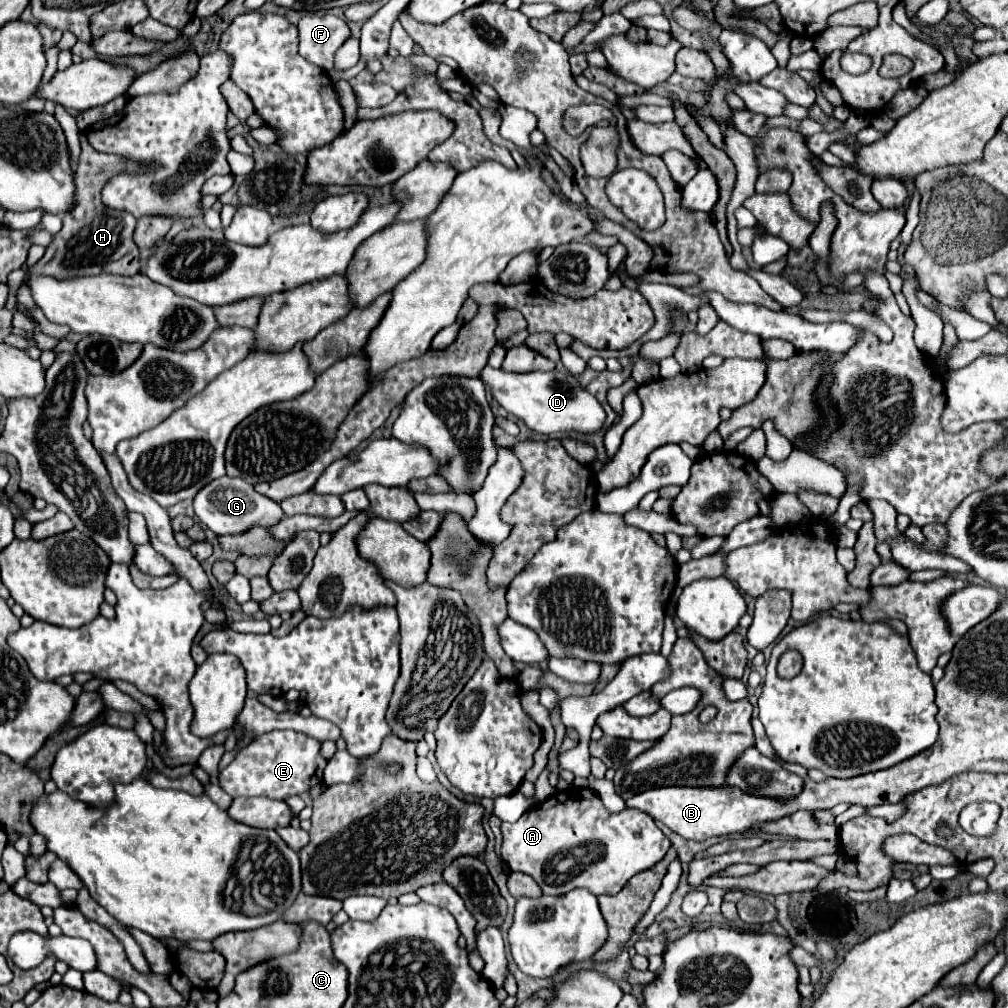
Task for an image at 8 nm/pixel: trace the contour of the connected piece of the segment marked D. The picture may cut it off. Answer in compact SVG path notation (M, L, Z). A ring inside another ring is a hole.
M486 366L482 370L482 382L492 388L498 404L516 414L530 430L538 434L556 434L556 432L580 432L596 434L606 422L606 412L602 404L580 386L576 376L560 370L550 372L528 372L528 374L510 374L504 370L494 370Z

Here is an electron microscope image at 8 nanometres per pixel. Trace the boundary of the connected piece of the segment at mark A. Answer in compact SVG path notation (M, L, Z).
M572 788L566 792L558 792L552 798L536 804L528 812L524 812L516 822L502 824L502 860L510 870L530 874L544 894L566 894L574 888L586 888L592 894L618 894L626 882L660 862L660 858L668 852L670 840L656 826L654 818L646 812L626 808L620 814L612 814L604 808L602 800L590 788Z

